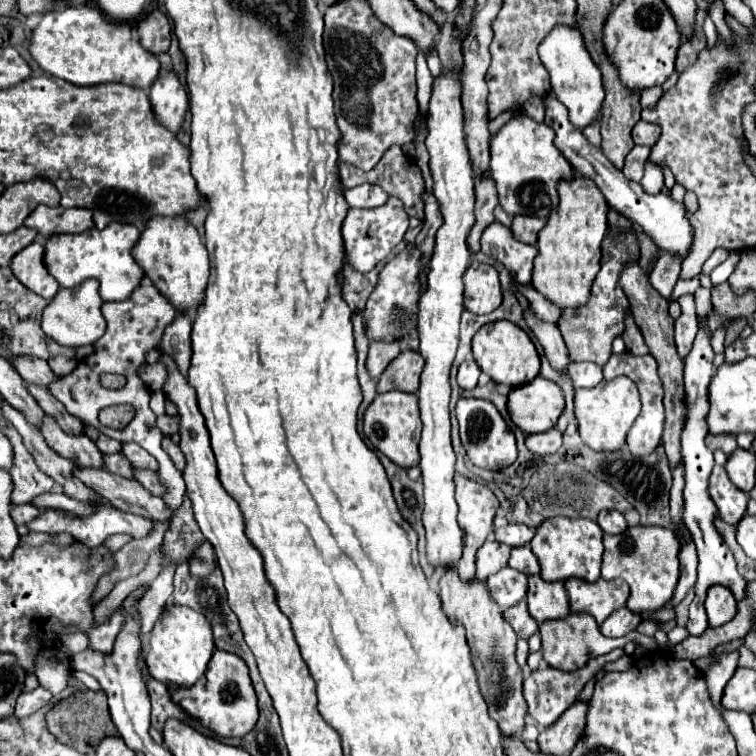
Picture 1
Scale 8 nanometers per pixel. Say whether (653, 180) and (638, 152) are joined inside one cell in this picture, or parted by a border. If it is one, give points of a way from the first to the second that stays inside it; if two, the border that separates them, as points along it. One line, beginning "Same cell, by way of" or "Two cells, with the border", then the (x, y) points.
Two cells, with the border (639, 183), (642, 181), (643, 178), (645, 163), (649, 159)

